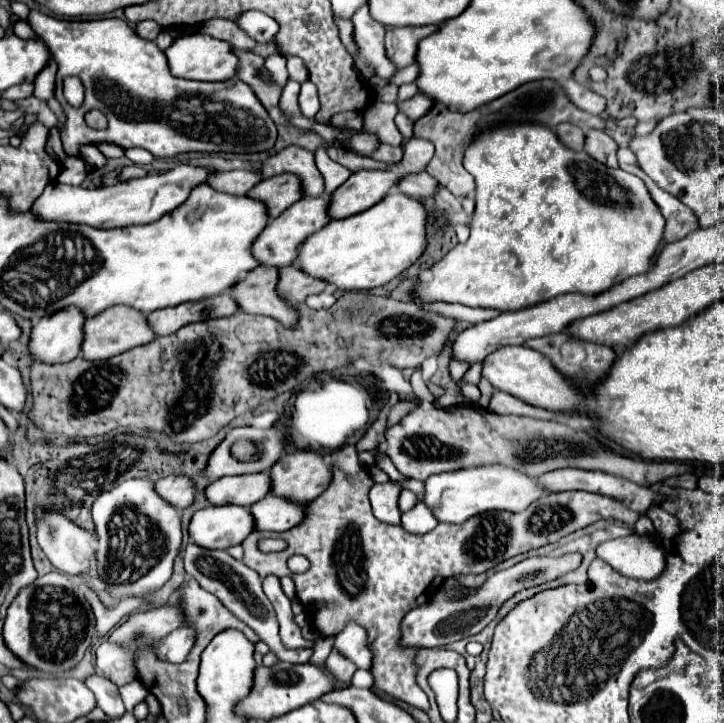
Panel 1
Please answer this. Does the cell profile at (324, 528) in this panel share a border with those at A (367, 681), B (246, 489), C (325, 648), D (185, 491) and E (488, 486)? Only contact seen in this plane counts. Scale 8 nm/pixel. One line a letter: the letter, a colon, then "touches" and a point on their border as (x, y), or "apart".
A: touches (374, 678)
B: apart
C: touches (326, 636)
D: apart
E: touches (494, 510)

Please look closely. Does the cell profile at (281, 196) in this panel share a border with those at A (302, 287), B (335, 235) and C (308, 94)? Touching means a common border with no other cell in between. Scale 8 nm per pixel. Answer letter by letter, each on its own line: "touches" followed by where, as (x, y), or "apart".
A: apart
B: apart
C: apart

